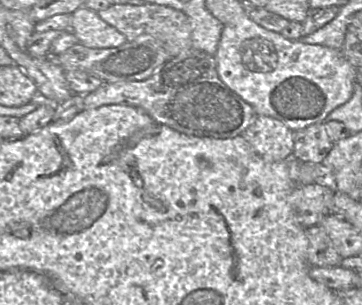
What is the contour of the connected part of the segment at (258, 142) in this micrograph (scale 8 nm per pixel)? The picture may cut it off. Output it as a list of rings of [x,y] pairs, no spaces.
[[[257,116],[242,135],[254,151],[270,162],[292,158],[293,131],[269,116]]]

